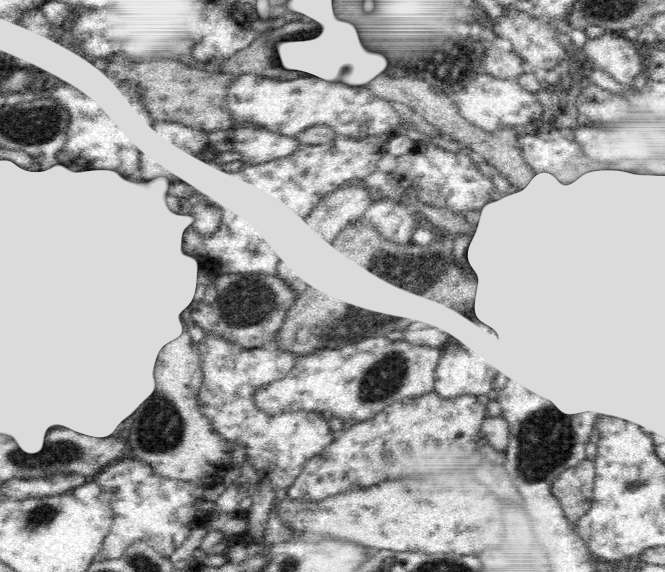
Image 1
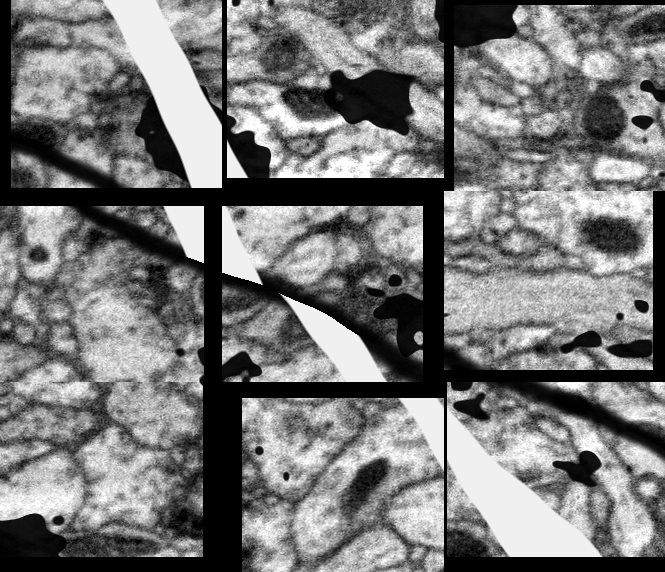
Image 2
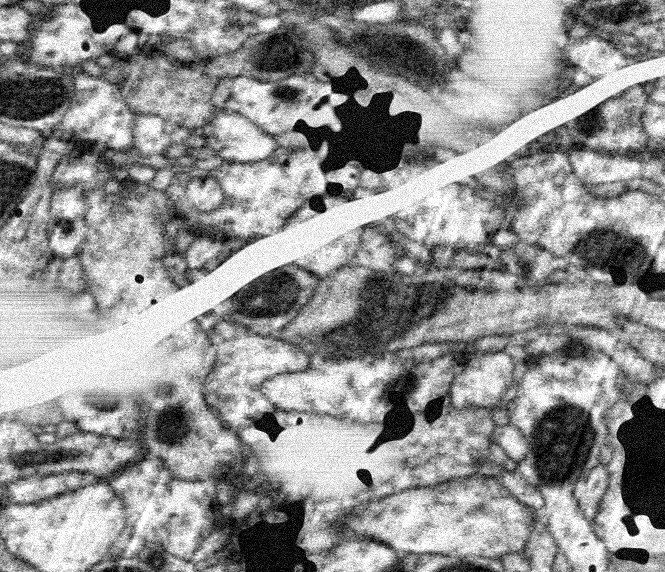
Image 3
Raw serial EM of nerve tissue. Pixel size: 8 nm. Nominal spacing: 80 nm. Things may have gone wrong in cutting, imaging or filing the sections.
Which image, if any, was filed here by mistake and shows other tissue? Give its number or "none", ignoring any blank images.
none

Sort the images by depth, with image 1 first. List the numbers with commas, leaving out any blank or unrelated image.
1, 3, 2

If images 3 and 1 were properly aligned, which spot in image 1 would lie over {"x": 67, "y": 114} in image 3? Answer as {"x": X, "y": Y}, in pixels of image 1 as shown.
{"x": 68, "y": 138}

